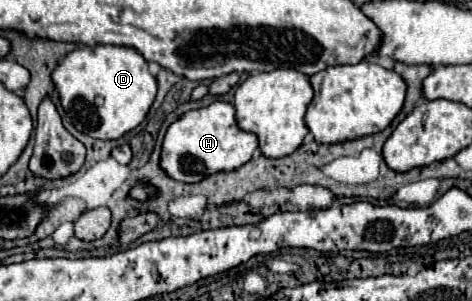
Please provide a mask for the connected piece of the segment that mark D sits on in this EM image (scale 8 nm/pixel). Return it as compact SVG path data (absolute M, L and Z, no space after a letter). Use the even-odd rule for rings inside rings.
M97 44L75 48L57 64L51 80L73 126L79 132L101 140L121 138L125 132L141 124L157 92L157 80L151 76L147 60L129 46ZM97 94L105 100L101 106L95 106L93 102Z

